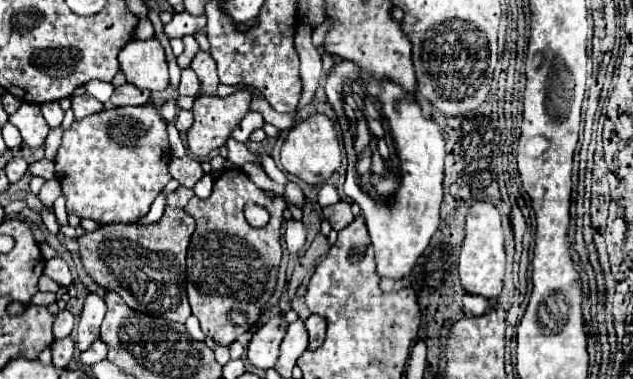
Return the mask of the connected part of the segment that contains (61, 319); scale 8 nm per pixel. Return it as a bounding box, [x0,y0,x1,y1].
[53,309,73,339]

